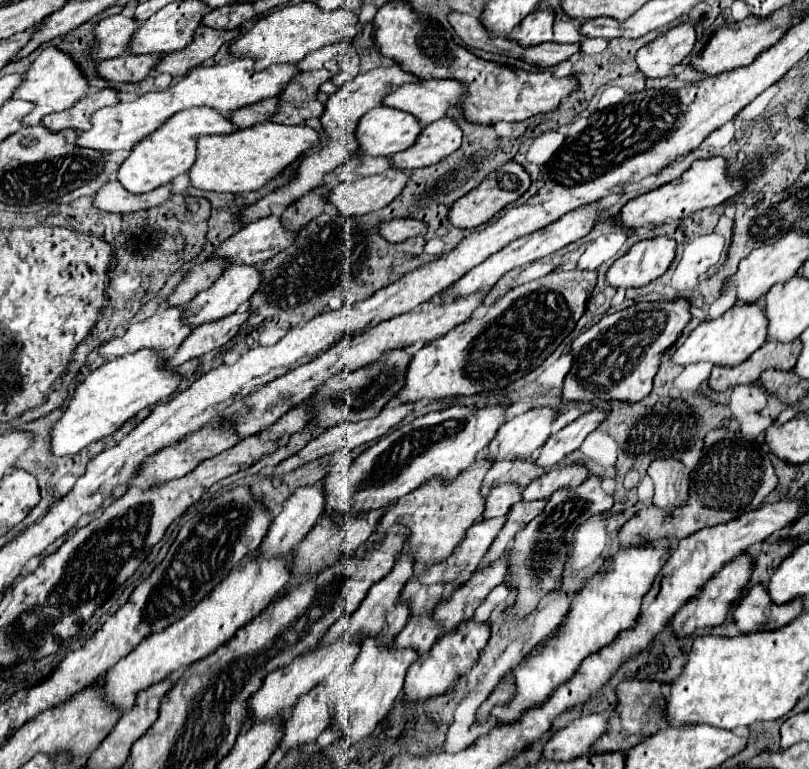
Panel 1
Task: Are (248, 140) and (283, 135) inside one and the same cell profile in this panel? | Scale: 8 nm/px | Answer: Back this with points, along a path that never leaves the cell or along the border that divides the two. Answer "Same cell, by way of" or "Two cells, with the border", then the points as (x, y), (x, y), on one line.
Same cell, by way of (253, 143)

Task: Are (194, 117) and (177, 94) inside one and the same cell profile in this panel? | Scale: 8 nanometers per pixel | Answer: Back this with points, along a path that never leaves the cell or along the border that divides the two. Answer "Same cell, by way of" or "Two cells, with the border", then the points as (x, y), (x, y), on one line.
Two cells, with the border (164, 123), (165, 120), (172, 118), (173, 114), (178, 114), (181, 113), (181, 110), (188, 110), (194, 107), (207, 107), (218, 110), (222, 114)

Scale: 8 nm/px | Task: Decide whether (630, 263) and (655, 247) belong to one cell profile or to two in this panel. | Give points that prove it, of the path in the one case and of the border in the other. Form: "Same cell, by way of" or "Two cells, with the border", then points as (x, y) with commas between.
Same cell, by way of (644, 244)

